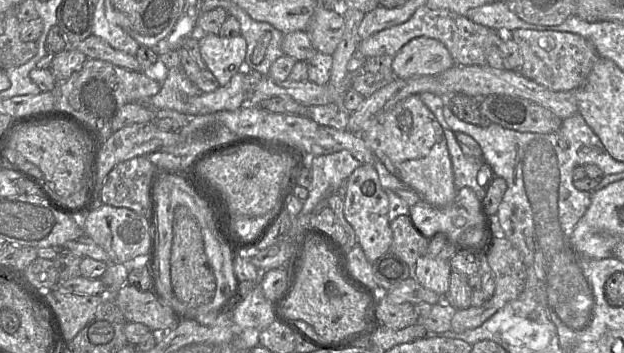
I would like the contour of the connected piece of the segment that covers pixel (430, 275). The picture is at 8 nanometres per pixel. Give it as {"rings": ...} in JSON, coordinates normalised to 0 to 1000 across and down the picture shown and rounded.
{"rings":[[[681,720],[665,745],[665,790],[681,816],[705,836],[720,822],[723,754],[720,737],[699,734]]]}

